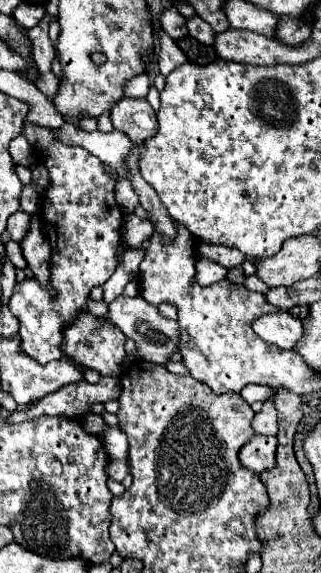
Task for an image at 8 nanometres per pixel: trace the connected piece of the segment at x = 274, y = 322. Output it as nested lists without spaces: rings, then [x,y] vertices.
[[[288,311],[280,313],[268,313],[254,321],[256,335],[264,339],[270,345],[276,345],[280,349],[294,351],[304,337],[304,325],[298,317],[292,317]]]

